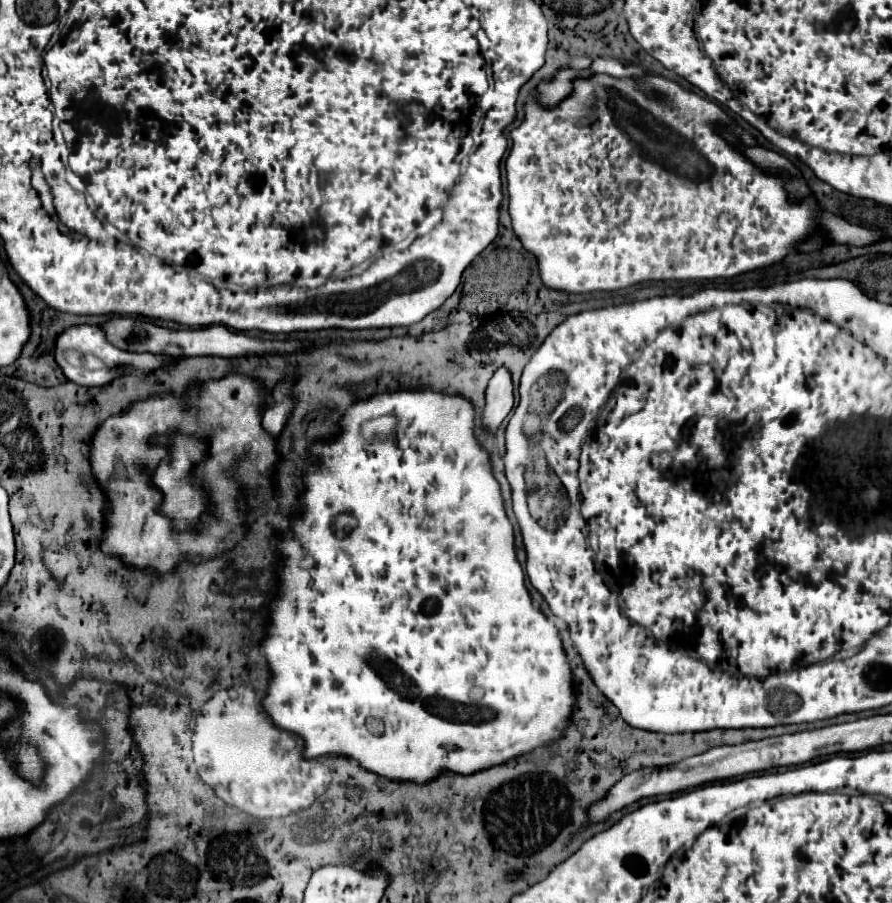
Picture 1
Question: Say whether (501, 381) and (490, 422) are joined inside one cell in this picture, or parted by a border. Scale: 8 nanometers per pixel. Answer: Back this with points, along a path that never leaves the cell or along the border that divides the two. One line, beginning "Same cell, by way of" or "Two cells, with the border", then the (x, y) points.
Same cell, by way of (500, 402)

